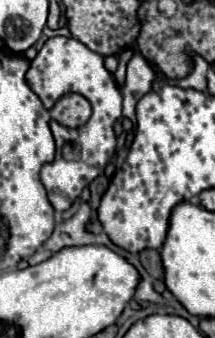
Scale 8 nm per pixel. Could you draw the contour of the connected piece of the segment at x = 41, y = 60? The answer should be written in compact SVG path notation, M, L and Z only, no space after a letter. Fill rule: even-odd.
M61 36L49 38L45 42L45 46L39 50L35 60L31 62L27 80L47 110L51 110L53 104L63 94L69 94L69 92L83 94L93 106L93 114L91 114L89 122L81 128L67 128L55 120L51 120L51 132L57 142L57 156L51 164L43 166L41 182L49 190L49 200L55 206L55 210L63 212L71 206L71 200L61 192L81 192L89 182L93 182L99 174L103 174L105 164L115 150L113 126L115 120L121 116L121 90L119 90L119 84L115 82L113 74L103 66L103 58L99 54L85 48L85 44L81 44L75 38L61 38ZM67 146L73 146L75 158L65 154Z

